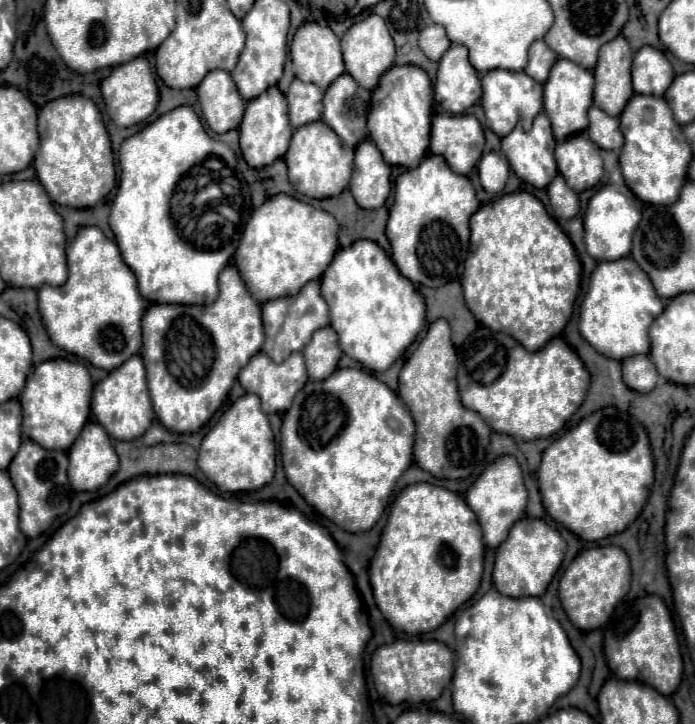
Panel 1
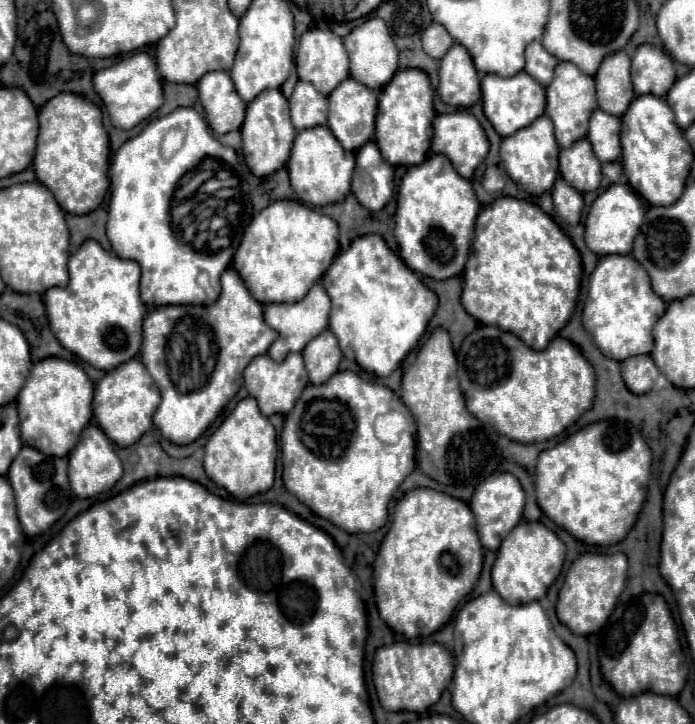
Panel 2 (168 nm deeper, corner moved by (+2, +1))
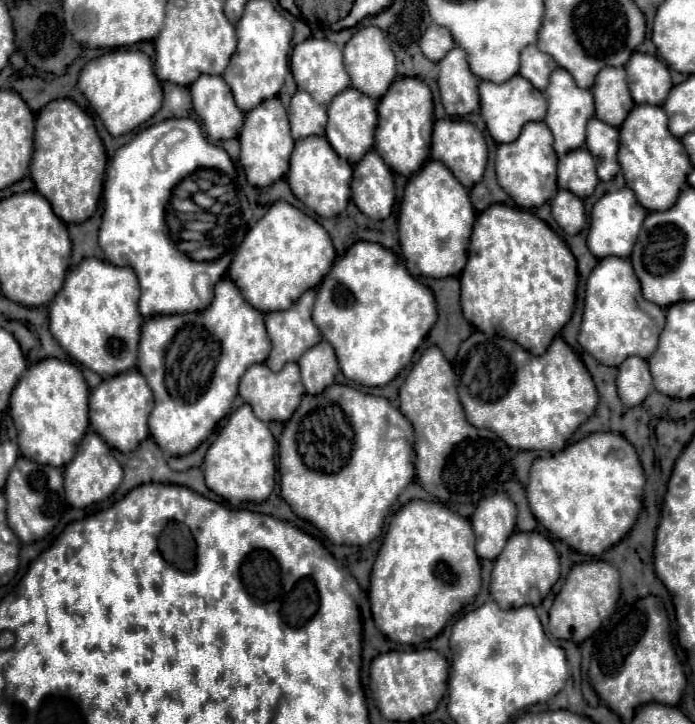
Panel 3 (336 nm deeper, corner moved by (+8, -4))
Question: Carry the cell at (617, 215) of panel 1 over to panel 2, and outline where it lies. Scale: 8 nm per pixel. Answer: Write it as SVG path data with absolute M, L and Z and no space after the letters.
M629 184L609 186L601 196L597 196L597 200L593 202L593 206L585 218L585 244L587 244L587 248L597 256L629 254L633 248L633 240L641 228L643 214L645 214L645 204Z

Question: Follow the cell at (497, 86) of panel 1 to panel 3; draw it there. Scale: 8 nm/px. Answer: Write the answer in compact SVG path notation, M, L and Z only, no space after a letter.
M515 75L505 83L491 83L481 81L479 83L479 95L481 95L481 117L487 123L487 131L497 143L511 143L521 133L523 125L529 121L543 121L547 111L547 101L541 91L537 91L525 77Z

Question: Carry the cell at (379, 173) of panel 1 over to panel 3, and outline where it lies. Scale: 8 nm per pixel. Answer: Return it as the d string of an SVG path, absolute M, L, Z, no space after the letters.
M369 151L353 167L353 203L371 219L387 219L395 205L393 173L385 167L377 151Z

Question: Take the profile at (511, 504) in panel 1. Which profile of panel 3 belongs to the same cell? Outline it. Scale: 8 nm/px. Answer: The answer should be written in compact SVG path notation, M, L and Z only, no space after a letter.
M501 491L477 503L471 525L475 531L475 549L481 559L497 559L515 529L515 515L515 503Z

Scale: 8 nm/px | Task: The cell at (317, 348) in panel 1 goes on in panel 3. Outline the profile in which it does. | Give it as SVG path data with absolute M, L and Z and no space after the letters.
M319 341L315 347L307 349L299 359L301 379L305 383L305 391L309 395L317 395L325 387L333 385L335 375L339 371L335 351L327 341Z

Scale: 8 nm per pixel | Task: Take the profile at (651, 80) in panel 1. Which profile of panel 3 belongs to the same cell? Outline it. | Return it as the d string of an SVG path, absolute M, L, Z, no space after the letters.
M637 51L625 69L635 103L661 105L673 87L667 65L653 55Z

